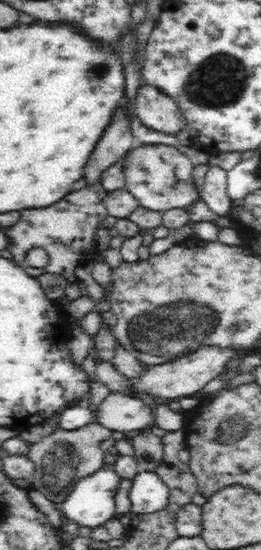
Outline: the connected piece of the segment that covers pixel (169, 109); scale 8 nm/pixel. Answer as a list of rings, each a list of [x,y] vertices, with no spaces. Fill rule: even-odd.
[[[143,82],[134,101],[134,113],[144,127],[168,135],[176,135],[178,131],[187,129],[180,106],[160,90]]]

